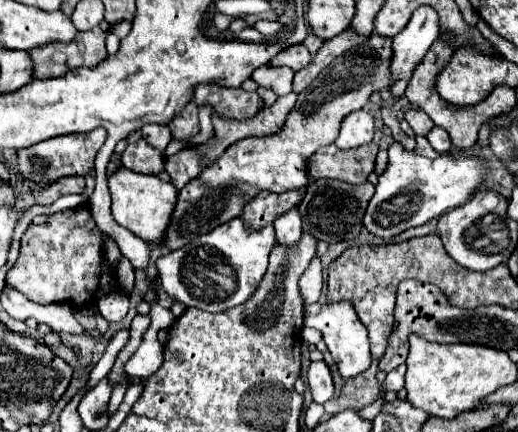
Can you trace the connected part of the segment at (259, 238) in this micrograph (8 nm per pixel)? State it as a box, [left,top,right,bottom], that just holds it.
[157,217,275,311]

